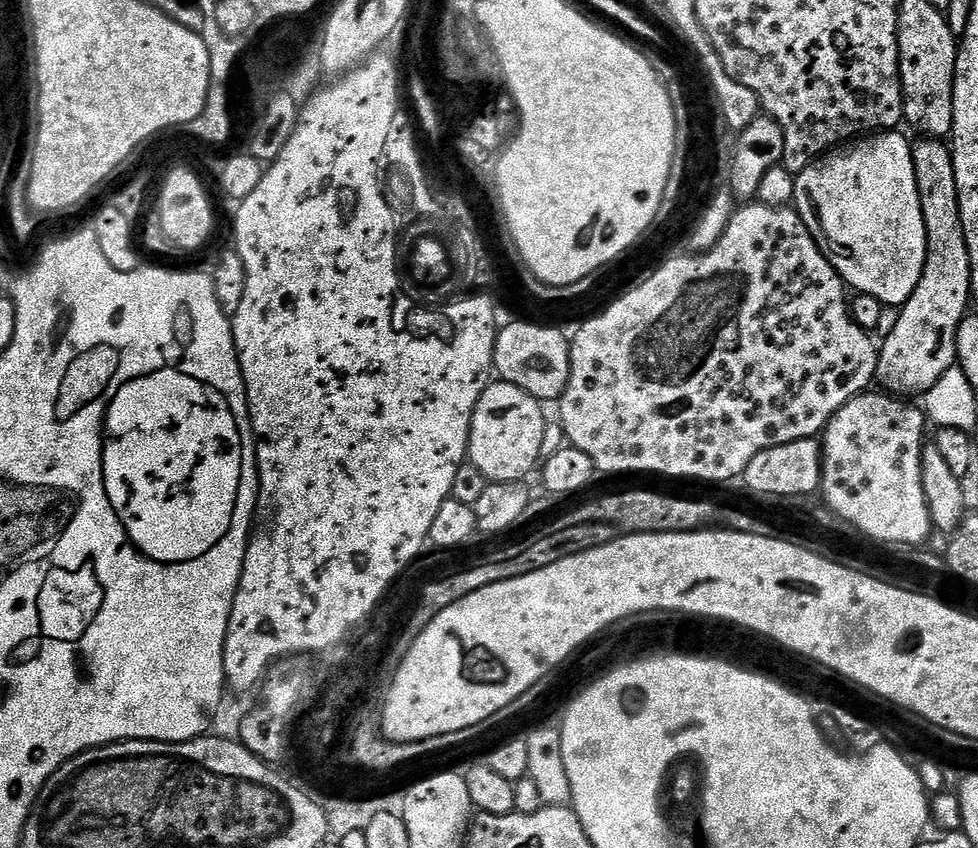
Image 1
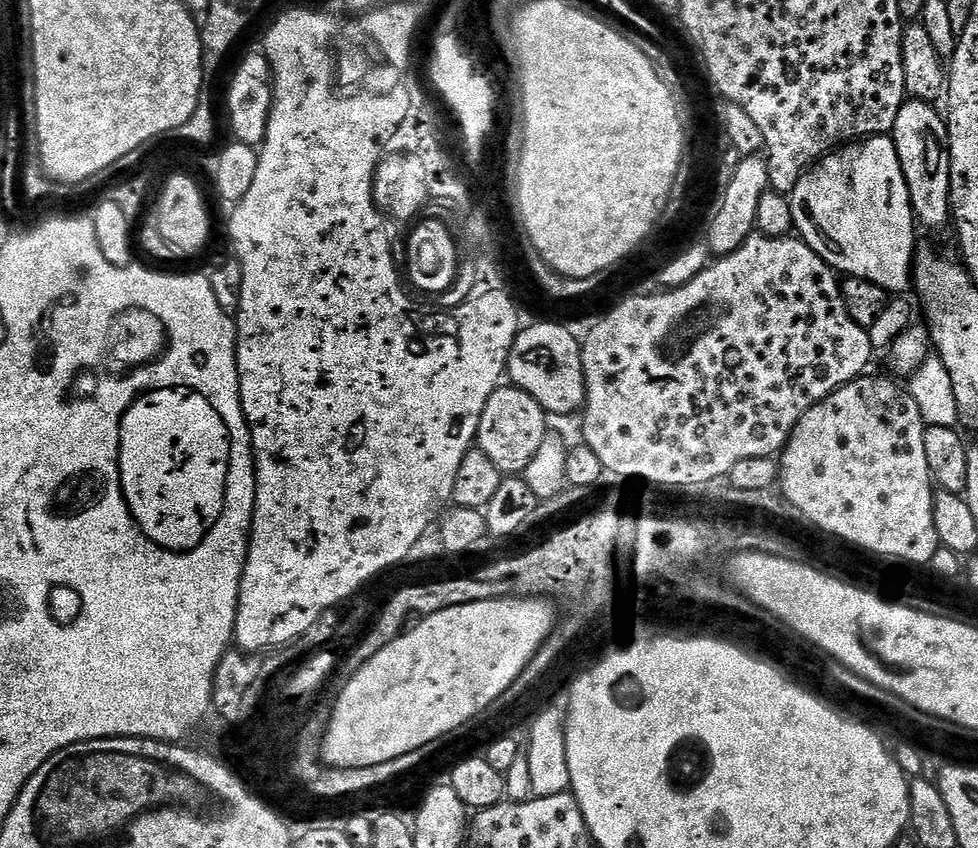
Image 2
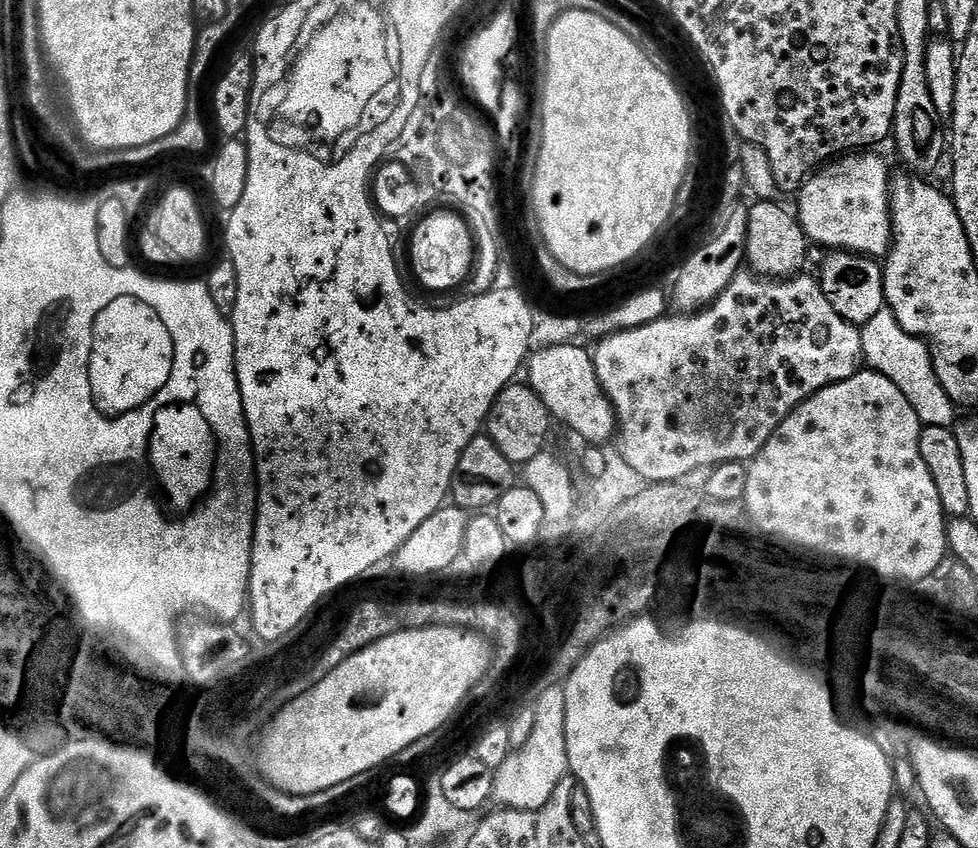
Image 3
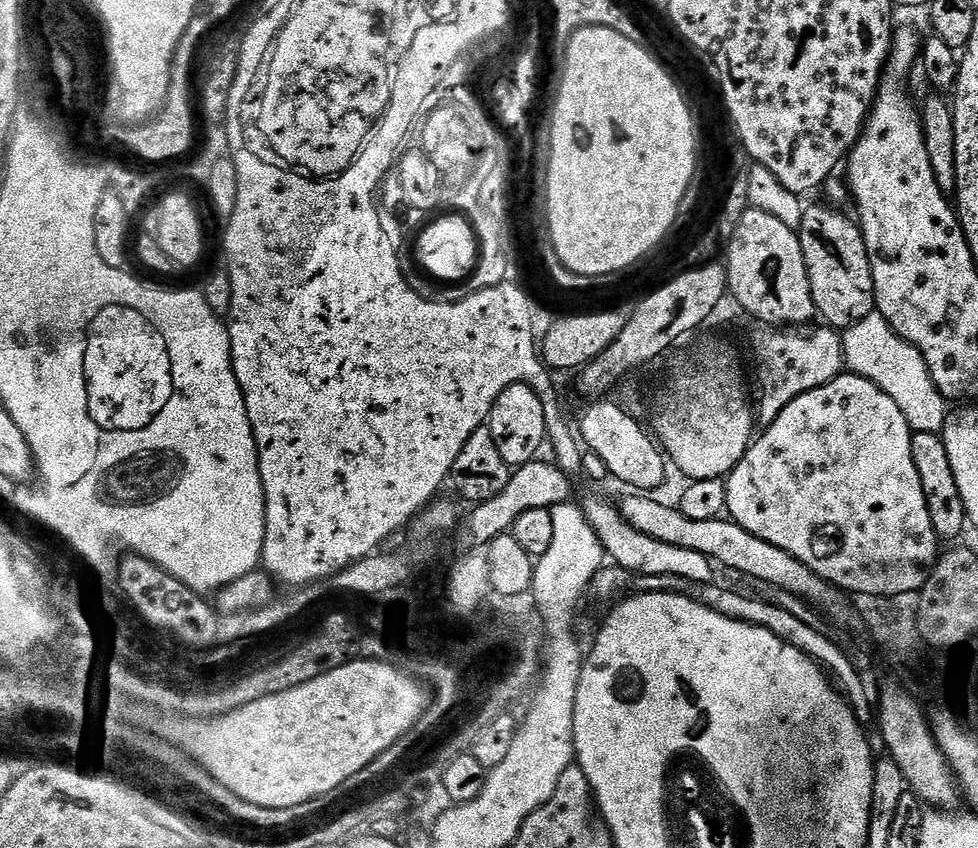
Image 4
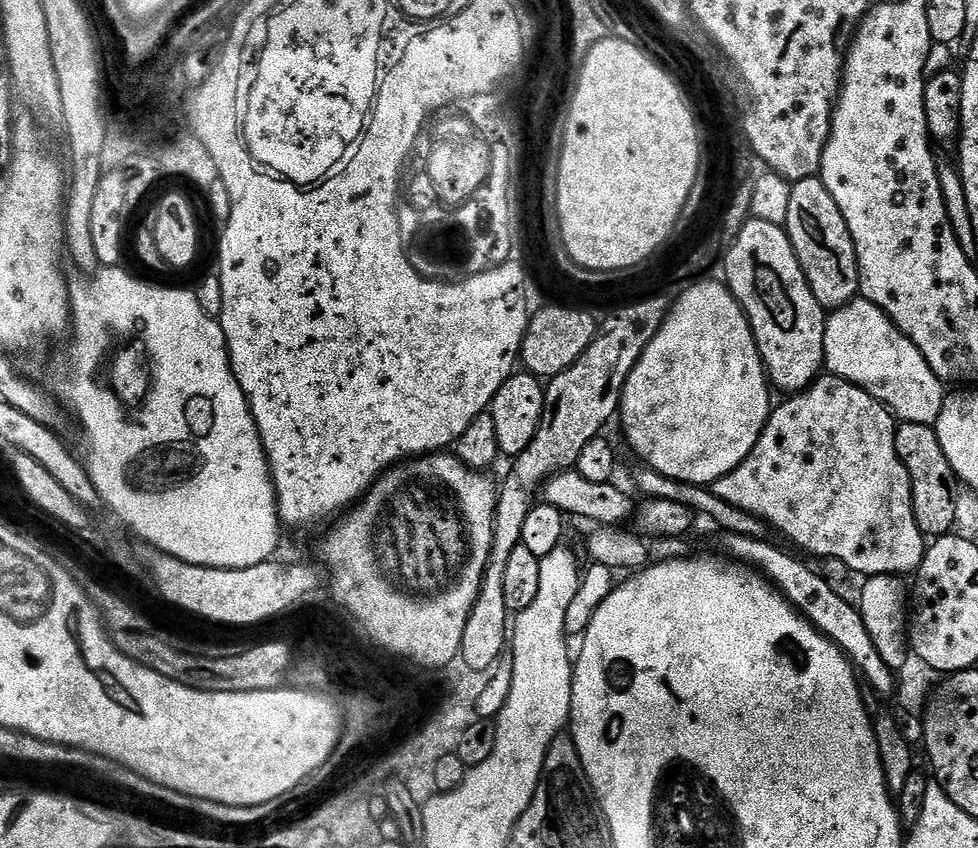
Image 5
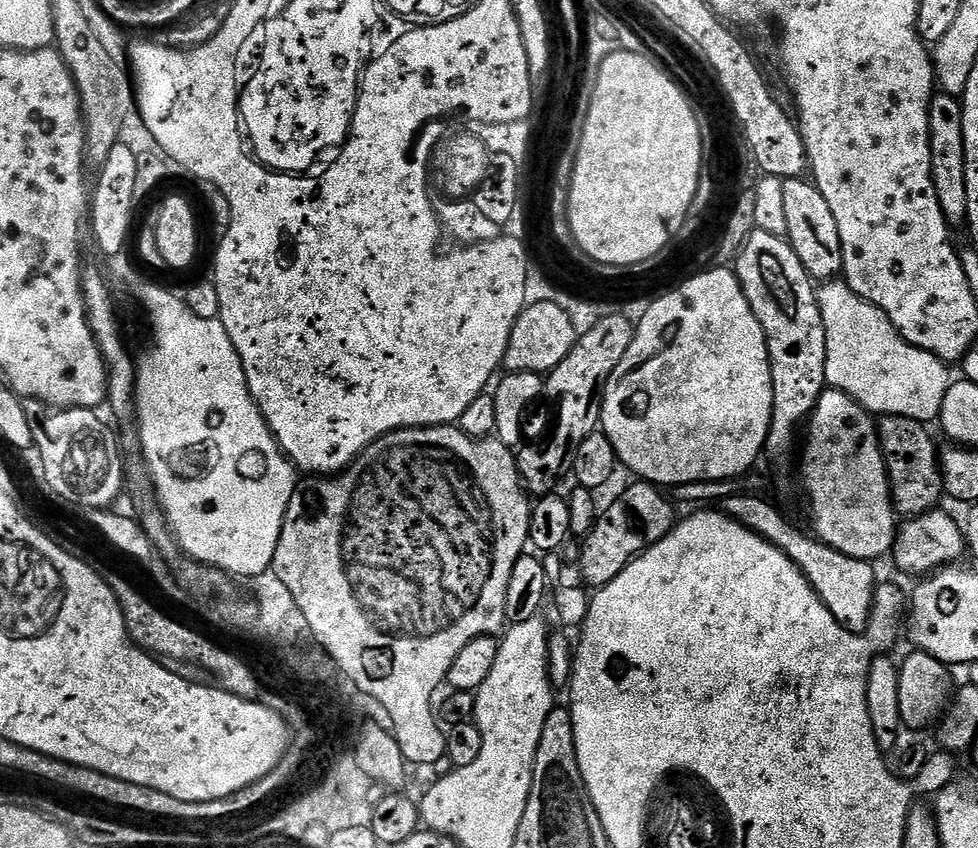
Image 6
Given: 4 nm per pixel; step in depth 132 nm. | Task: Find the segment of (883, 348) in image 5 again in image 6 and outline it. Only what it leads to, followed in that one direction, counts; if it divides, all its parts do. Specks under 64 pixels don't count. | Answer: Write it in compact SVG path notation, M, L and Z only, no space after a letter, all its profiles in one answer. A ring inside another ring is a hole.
M843 279L821 283L816 301L826 330L827 387L845 392L867 412L935 421L950 383L949 365L933 352L907 344L890 318L869 300L863 300Z

